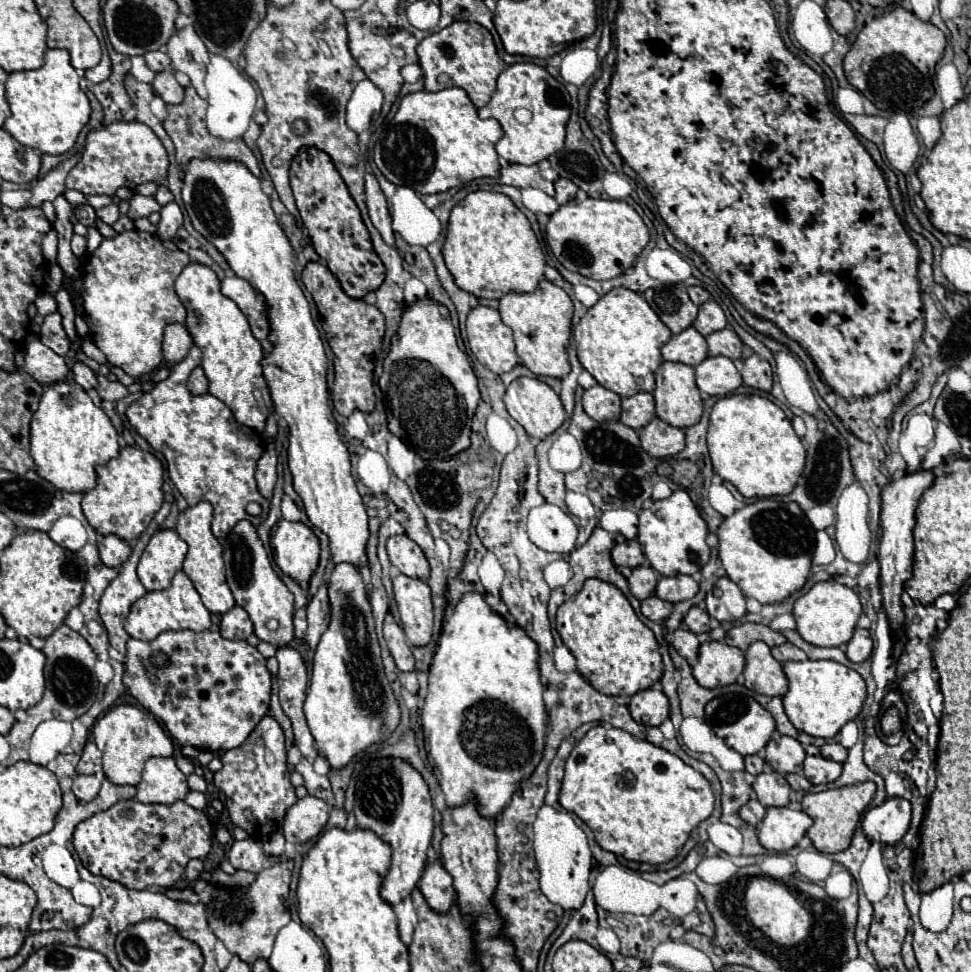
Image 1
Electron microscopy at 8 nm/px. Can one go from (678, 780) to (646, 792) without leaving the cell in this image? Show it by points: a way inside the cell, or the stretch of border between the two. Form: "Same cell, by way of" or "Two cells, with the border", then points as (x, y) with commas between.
Same cell, by way of (672, 794)

